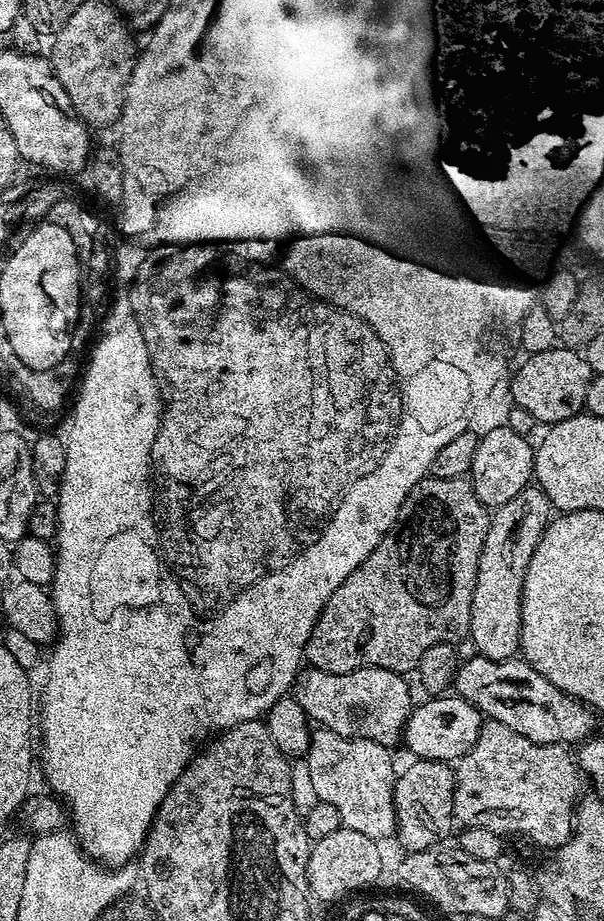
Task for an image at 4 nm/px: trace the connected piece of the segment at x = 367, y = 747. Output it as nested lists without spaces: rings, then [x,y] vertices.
[[[329,728],[311,733],[306,762],[310,778],[320,800],[334,805],[342,817],[342,826],[377,842],[391,839],[396,830],[396,811],[393,809],[393,786],[398,775],[391,749],[369,739],[346,739]]]

